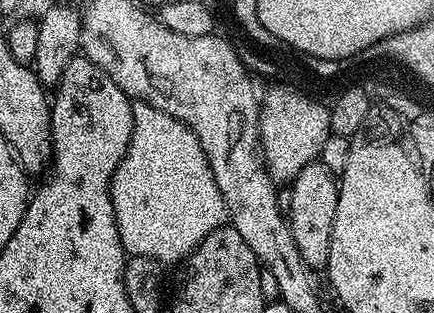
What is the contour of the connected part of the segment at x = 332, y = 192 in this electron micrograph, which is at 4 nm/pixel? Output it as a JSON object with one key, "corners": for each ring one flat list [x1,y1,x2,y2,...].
{"corners":[[321,162,310,163,297,173,297,177,290,180,289,186,292,191,292,209,289,212,289,222,293,241,297,241,297,253,301,253,301,261,312,269,326,268,329,257,329,245,333,237,333,221,337,201,341,197,339,179,336,172,328,169]]}

